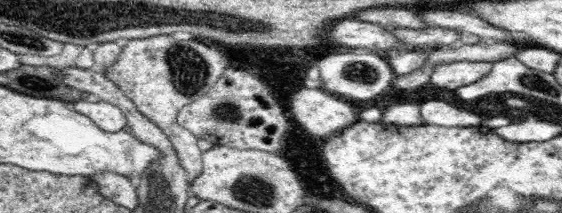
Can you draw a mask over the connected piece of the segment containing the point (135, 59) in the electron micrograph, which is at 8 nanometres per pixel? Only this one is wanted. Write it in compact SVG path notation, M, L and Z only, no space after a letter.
M172 34L152 35L148 38L131 38L124 41L121 51L116 55L115 61L109 64L104 75L114 81L125 92L129 99L137 106L137 109L149 118L157 127L160 127L174 145L176 156L180 166L188 175L191 184L203 171L201 144L192 133L182 128L176 120L177 112L193 100L201 99L210 87L225 73L225 69L231 67L227 56L219 49L207 45L197 37L190 39L177 39Z

